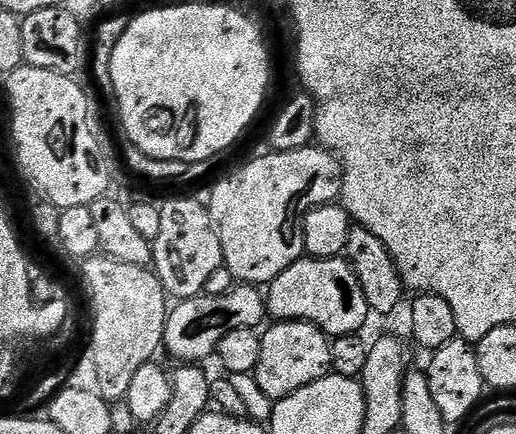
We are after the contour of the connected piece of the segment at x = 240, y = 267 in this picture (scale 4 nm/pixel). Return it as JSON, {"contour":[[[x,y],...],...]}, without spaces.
{"contour":[[[320,145],[290,151],[270,150],[268,154],[243,164],[230,175],[223,176],[214,185],[209,199],[207,198],[209,212],[223,245],[223,265],[231,269],[234,280],[241,285],[268,285],[275,277],[279,277],[279,273],[283,273],[283,269],[302,258],[305,255],[303,221],[307,213],[325,203],[338,202],[343,189],[341,162]]]}

